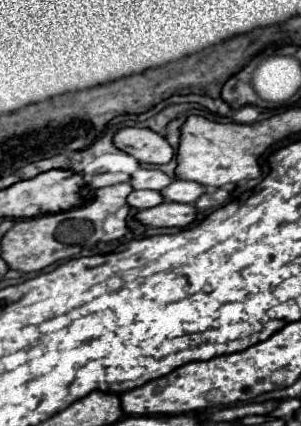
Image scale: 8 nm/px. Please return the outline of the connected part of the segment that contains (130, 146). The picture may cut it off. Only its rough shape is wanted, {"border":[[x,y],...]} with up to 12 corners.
{"border":[[122,127],[112,137],[140,163],[168,163],[174,149],[150,129]]}

